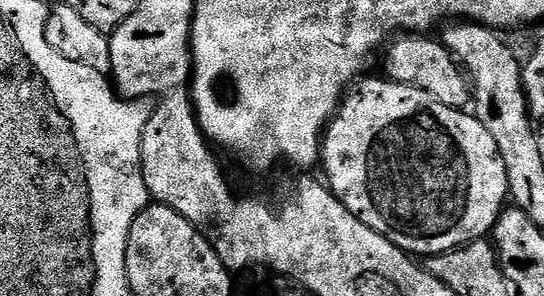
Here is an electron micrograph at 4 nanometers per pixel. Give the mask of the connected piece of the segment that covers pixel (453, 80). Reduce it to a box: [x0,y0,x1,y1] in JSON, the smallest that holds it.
[385,32,472,108]

